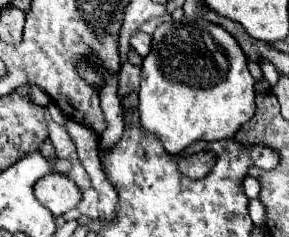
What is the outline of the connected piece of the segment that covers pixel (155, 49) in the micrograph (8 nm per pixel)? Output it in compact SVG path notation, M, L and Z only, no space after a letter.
M180 18L162 24L154 32L152 50L142 62L140 82L140 128L144 134L154 134L170 156L178 156L184 148L198 140L234 138L244 122L254 116L254 78L246 68L246 56L238 42L220 26L204 18Z

